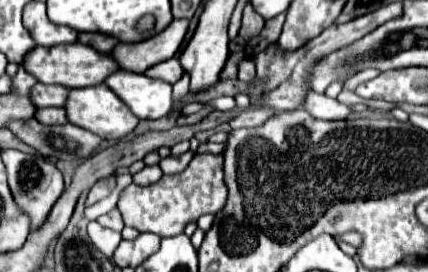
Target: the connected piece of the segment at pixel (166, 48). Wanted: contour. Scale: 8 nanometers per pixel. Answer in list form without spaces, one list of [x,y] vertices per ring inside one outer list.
[[[173,20],[163,32],[155,34],[153,38],[147,38],[139,44],[117,44],[111,50],[111,58],[117,62],[119,68],[129,72],[145,72],[153,64],[165,62],[175,56],[179,50],[185,32],[187,32],[189,20]]]

